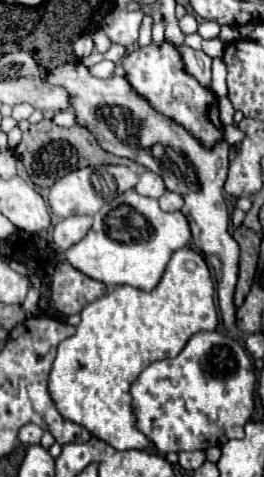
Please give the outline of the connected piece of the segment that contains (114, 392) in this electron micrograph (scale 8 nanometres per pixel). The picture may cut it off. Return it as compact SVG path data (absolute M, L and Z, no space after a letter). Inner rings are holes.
M181 248L171 256L171 262L155 290L143 292L133 286L117 286L107 296L87 304L81 312L77 332L59 344L57 358L49 376L49 392L57 410L67 420L85 426L93 436L101 438L117 450L145 450L149 446L149 440L135 426L137 418L133 416L129 388L145 370L145 366L157 360L175 358L193 334L201 330L215 330L219 318L213 296L215 288L203 256L193 252L191 248Z

